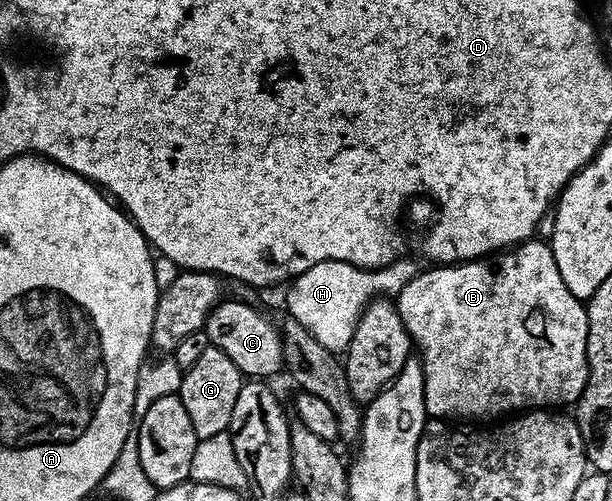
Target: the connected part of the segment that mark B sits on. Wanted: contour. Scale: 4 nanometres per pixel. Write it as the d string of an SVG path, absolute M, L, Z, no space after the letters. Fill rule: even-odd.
M534 237L526 242L518 243L517 246L508 248L500 253L494 254L492 257L483 259L473 259L469 263L454 263L452 265L433 265L425 271L418 270L417 276L411 281L407 281L407 285L403 285L403 289L395 297L397 312L403 321L403 325L407 329L409 338L412 339L414 348L419 352L419 358L423 365L423 373L425 374L425 414L426 416L442 421L465 421L461 419L493 419L489 421L497 421L502 417L508 416L510 413L524 413L530 409L565 409L565 406L576 404L577 399L583 393L583 389L589 380L589 362L587 361L587 333L589 332L589 312L586 304L582 300L575 297L575 293L571 293L571 289L567 289L567 285L563 285L563 277L559 273L559 265L555 265L555 257L553 256L553 248L548 242L542 241L540 238Z

